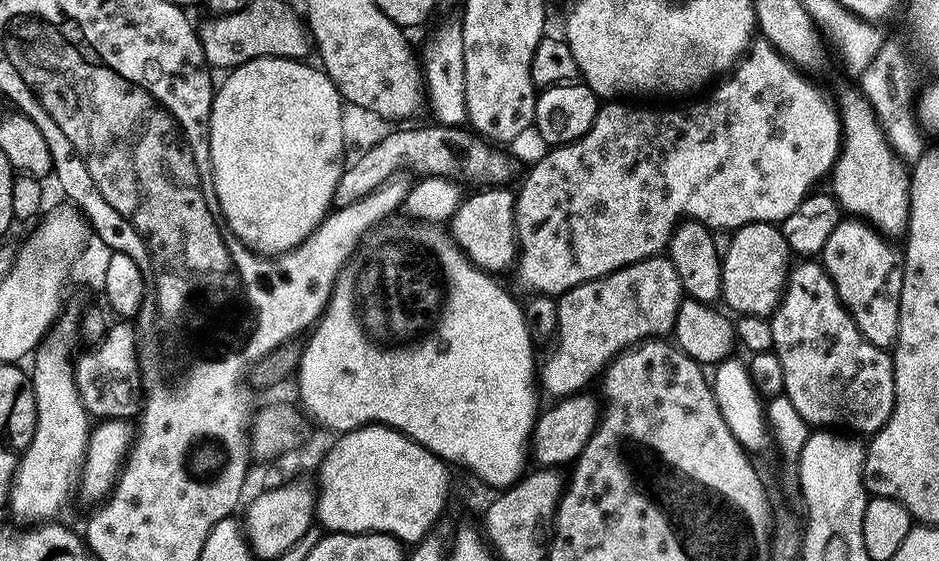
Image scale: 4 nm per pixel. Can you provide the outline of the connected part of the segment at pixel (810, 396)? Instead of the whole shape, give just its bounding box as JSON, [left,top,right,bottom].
[770,258,896,438]

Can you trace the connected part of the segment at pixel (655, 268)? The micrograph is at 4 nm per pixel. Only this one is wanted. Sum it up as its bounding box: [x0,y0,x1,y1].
[538,255,686,398]

